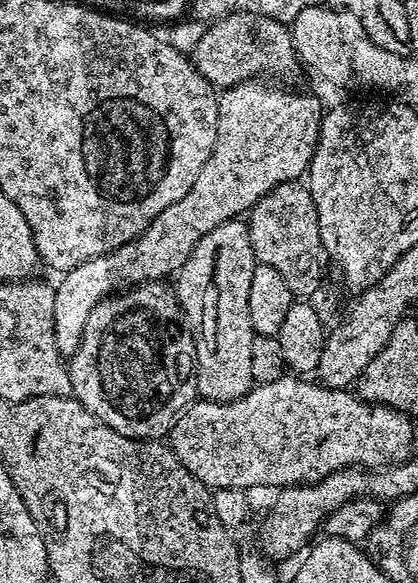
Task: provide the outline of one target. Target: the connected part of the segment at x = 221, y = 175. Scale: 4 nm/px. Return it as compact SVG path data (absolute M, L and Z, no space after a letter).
M258 79L242 81L238 85L230 88L223 88L221 92L218 93L218 134L216 135L216 143L212 147L212 155L208 155L208 163L204 163L204 168L200 171L200 175L196 175L196 183L192 183L192 191L188 191L188 195L184 195L184 199L176 199L176 203L164 207L164 211L160 211L160 215L156 215L156 219L152 219L150 226L147 227L136 240L129 241L127 245L122 245L118 249L111 251L111 253L105 253L96 259L88 259L88 263L80 263L80 267L61 274L59 281L62 282L57 282L54 290L54 342L63 359L70 358L76 351L76 347L80 347L80 339L84 335L84 323L88 323L88 315L92 315L92 311L103 299L111 296L115 291L122 291L127 287L133 287L142 282L162 281L166 279L169 273L170 276L177 274L185 261L192 255L196 243L200 243L200 239L204 239L204 235L208 235L208 231L220 227L226 221L232 221L249 214L251 207L253 207L261 197L268 195L268 191L272 191L276 186L285 181L299 180L299 178L309 170L310 160L318 146L318 132L322 130L324 105L321 105L316 98L309 97L306 93L293 93L290 87L284 87L288 89L277 89L277 84L266 83L270 85L261 85L262 83L263 82Z

